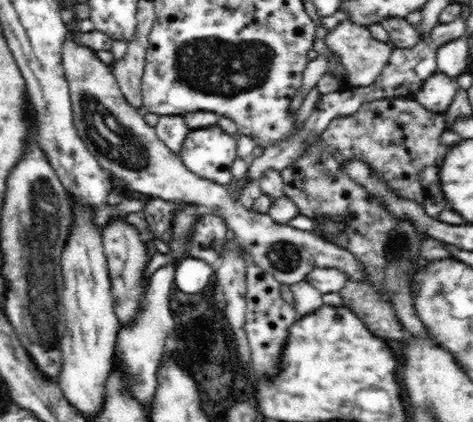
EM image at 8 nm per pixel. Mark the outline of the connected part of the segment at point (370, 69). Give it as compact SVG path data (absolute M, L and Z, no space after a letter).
M350 19L340 22L333 29L329 29L325 43L347 73L346 81L355 87L366 87L374 83L376 77L382 73L382 69L388 65L394 49L389 42L374 39L368 27L354 24Z

